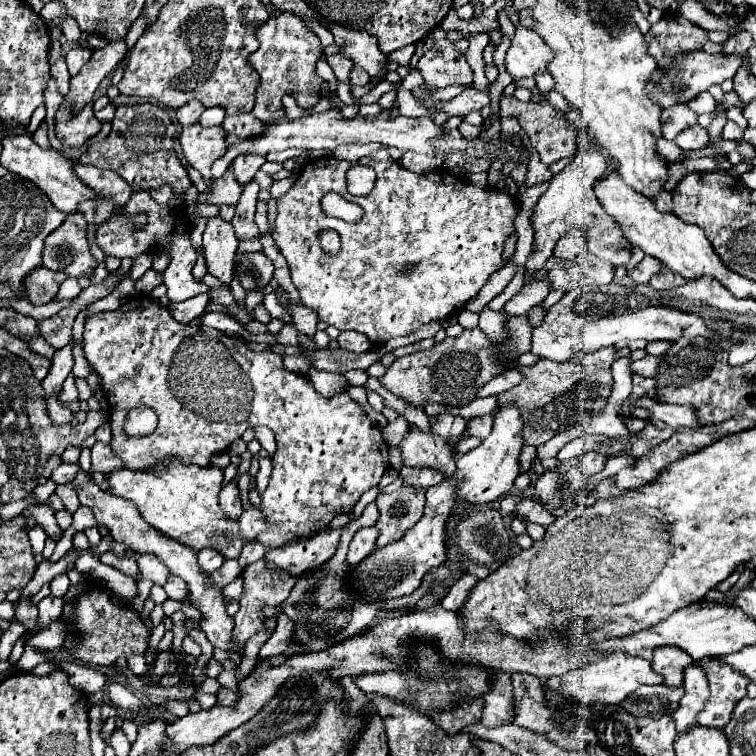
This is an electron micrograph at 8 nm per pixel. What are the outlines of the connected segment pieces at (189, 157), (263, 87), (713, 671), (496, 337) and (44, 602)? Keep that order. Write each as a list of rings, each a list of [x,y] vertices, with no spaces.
[[[194,123],[190,127],[184,127],[180,137],[180,147],[184,153],[184,159],[200,171],[204,181],[212,181],[210,167],[212,163],[226,153],[224,143],[224,129],[222,127],[202,127],[200,123]]]
[[[276,11],[276,17],[270,17],[268,23],[256,29],[256,35],[260,41],[260,49],[250,55],[250,65],[254,65],[260,75],[260,87],[256,93],[252,115],[256,115],[260,121],[270,121],[270,117],[278,117],[282,97],[288,93],[294,93],[298,105],[304,109],[316,105],[316,101],[320,99],[318,85],[322,83],[314,71],[316,61],[322,57],[320,39],[304,27],[298,15],[288,11]]]
[[[704,657],[700,661],[710,681],[710,699],[698,713],[698,725],[702,727],[726,727],[732,717],[734,705],[746,697],[746,685],[750,679],[730,669],[718,657]]]
[[[484,307],[480,311],[478,327],[482,327],[482,333],[488,337],[488,341],[492,345],[500,345],[500,343],[506,343],[506,339],[508,339],[508,329],[506,329],[508,319],[510,319],[510,315],[504,309],[492,311],[492,309]]]
[[[51,595],[43,598],[38,604],[38,625],[30,630],[26,630],[26,634],[35,634],[46,628],[51,622],[60,618],[63,610],[62,598],[53,597]]]

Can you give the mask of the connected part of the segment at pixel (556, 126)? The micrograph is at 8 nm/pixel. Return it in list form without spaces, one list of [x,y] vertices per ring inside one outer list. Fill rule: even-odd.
[[[542,95],[540,101],[528,101],[528,103],[522,103],[518,101],[516,97],[502,97],[500,99],[500,117],[516,117],[522,131],[528,135],[532,147],[540,153],[540,161],[544,165],[550,165],[562,157],[572,157],[576,153],[576,133],[574,129],[570,127],[568,119],[556,111],[548,99]]]

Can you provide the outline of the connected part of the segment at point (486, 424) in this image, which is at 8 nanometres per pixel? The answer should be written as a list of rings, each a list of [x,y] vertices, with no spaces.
[[[494,413],[482,415],[482,417],[474,417],[468,421],[468,433],[474,437],[484,439],[490,431],[492,431],[492,423],[494,423]]]

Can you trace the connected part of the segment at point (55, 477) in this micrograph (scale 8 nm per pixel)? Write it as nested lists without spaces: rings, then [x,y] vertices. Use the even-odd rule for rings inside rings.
[[[62,463],[54,473],[52,473],[52,481],[56,485],[64,485],[64,483],[72,483],[76,473],[78,473],[80,465],[70,465],[70,463]]]

